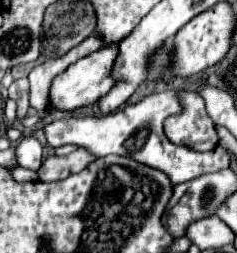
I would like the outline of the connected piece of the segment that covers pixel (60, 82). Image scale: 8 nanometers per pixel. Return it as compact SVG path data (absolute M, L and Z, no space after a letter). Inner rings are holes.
M111 44L111 48L101 48L77 60L75 64L71 64L67 72L61 72L59 76L55 76L51 90L49 90L49 108L61 110L61 112L73 112L81 106L87 106L99 100L99 96L103 96L103 92L111 88L111 64L115 60L115 48L117 44Z

